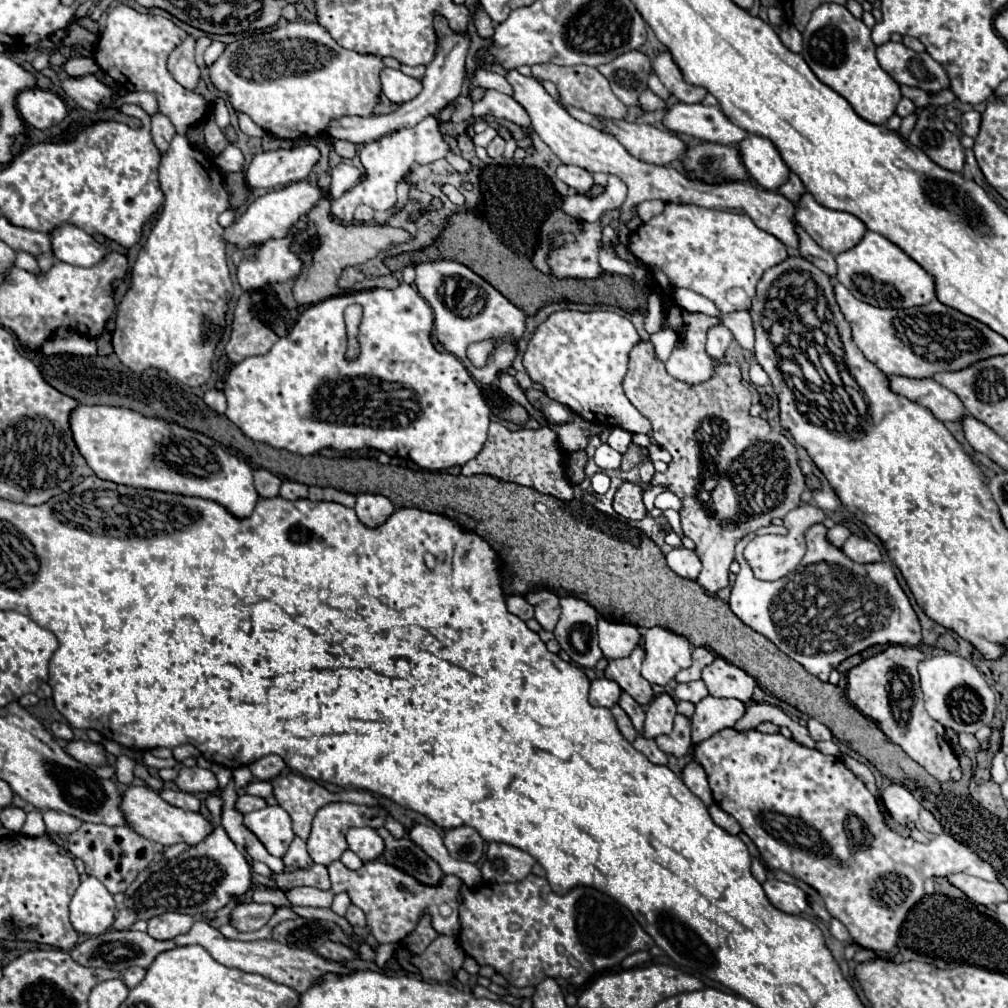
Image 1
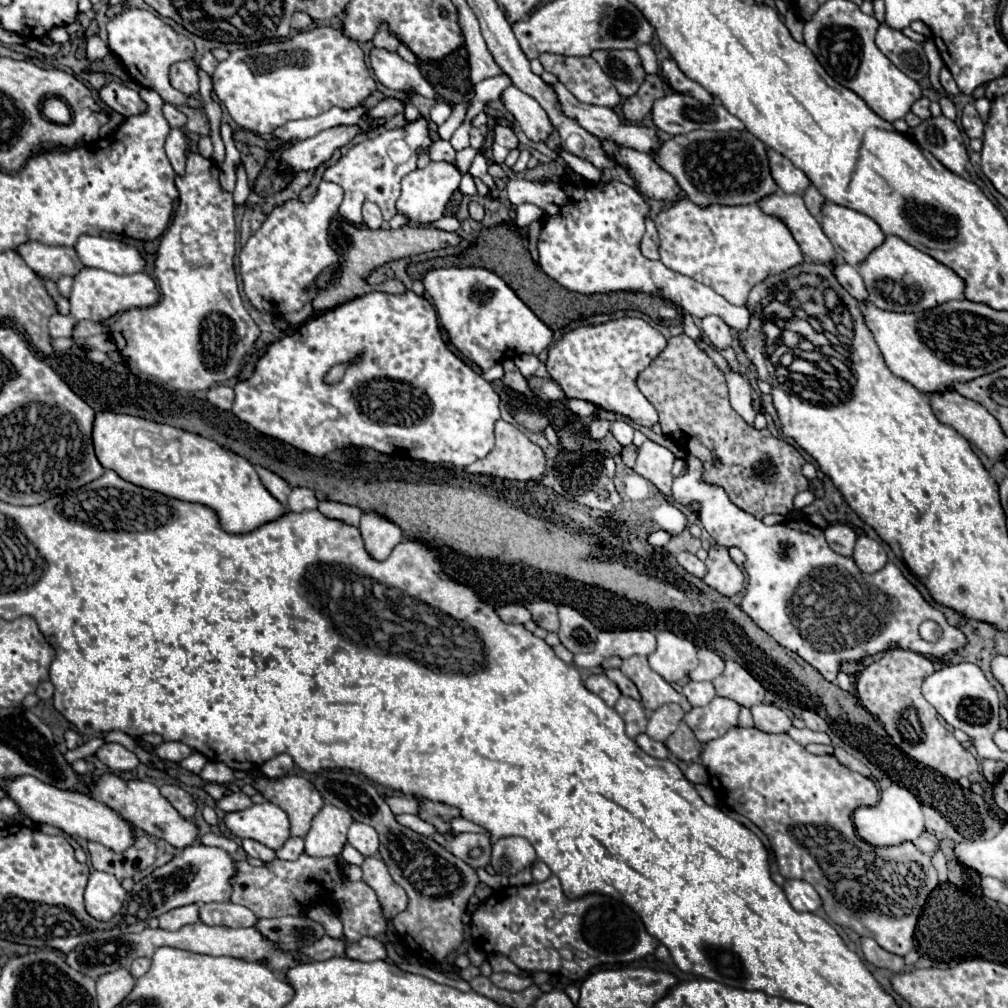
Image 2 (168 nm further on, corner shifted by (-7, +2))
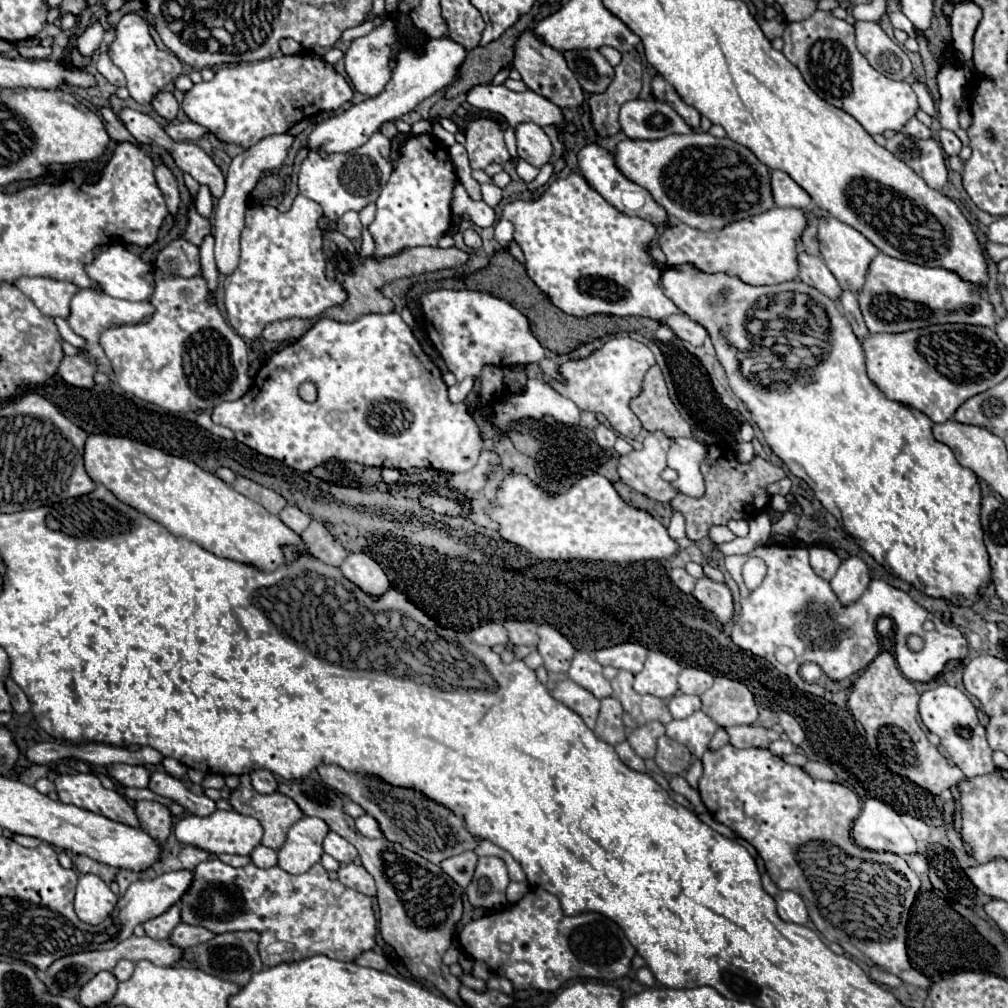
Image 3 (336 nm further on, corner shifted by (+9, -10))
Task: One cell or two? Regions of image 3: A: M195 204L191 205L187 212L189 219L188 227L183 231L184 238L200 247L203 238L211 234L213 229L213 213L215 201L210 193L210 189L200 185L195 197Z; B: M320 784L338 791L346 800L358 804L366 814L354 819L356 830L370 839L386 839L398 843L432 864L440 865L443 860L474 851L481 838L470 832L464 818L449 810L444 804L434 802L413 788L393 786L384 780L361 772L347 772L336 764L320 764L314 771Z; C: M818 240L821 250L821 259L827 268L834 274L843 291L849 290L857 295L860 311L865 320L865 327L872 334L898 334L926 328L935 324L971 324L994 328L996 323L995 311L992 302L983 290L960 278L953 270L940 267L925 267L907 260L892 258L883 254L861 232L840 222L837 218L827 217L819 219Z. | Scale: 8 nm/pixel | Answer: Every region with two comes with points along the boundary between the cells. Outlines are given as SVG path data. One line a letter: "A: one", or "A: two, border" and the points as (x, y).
A: two, border (194, 204), (195, 209), (211, 222)
B: two, border (366, 814), (375, 820), (383, 838)
C: two, border (880, 251), (868, 264), (863, 285), (857, 294)

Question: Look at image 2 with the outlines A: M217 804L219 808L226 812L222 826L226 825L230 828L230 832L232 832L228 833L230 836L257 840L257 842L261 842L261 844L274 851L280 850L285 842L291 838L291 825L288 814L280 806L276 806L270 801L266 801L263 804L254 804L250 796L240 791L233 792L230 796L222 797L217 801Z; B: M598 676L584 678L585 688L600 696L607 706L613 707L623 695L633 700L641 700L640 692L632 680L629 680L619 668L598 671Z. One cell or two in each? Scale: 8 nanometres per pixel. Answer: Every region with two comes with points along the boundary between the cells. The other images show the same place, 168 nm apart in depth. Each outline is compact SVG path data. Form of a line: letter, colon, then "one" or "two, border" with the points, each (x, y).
A: two, border (253, 805), (240, 811), (226, 813)
B: two, border (602, 671), (609, 676), (622, 694)

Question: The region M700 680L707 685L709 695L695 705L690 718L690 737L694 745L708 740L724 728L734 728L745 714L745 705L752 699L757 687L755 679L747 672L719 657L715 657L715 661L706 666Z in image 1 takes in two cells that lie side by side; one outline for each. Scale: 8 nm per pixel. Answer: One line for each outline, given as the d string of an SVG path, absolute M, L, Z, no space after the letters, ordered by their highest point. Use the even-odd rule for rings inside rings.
M719 657L707 665L701 679L707 685L710 696L736 699L748 703L757 687L755 679L732 662Z
M708 695L695 705L690 718L690 737L694 745L704 742L724 728L734 728L745 714L746 703Z

